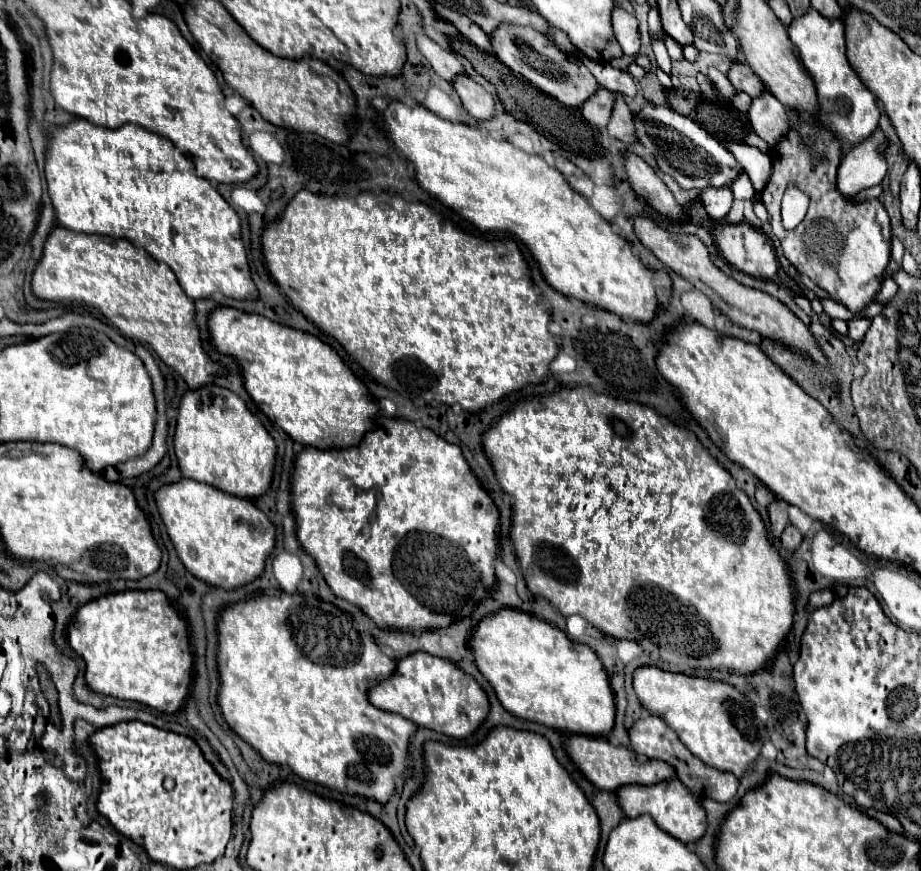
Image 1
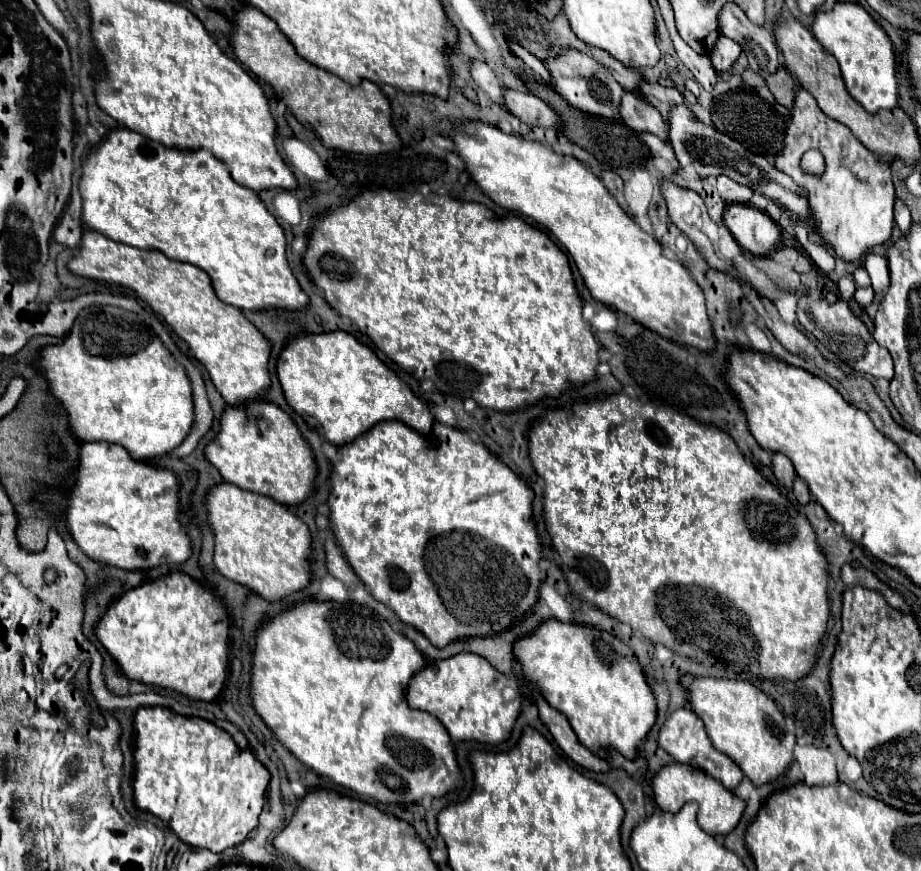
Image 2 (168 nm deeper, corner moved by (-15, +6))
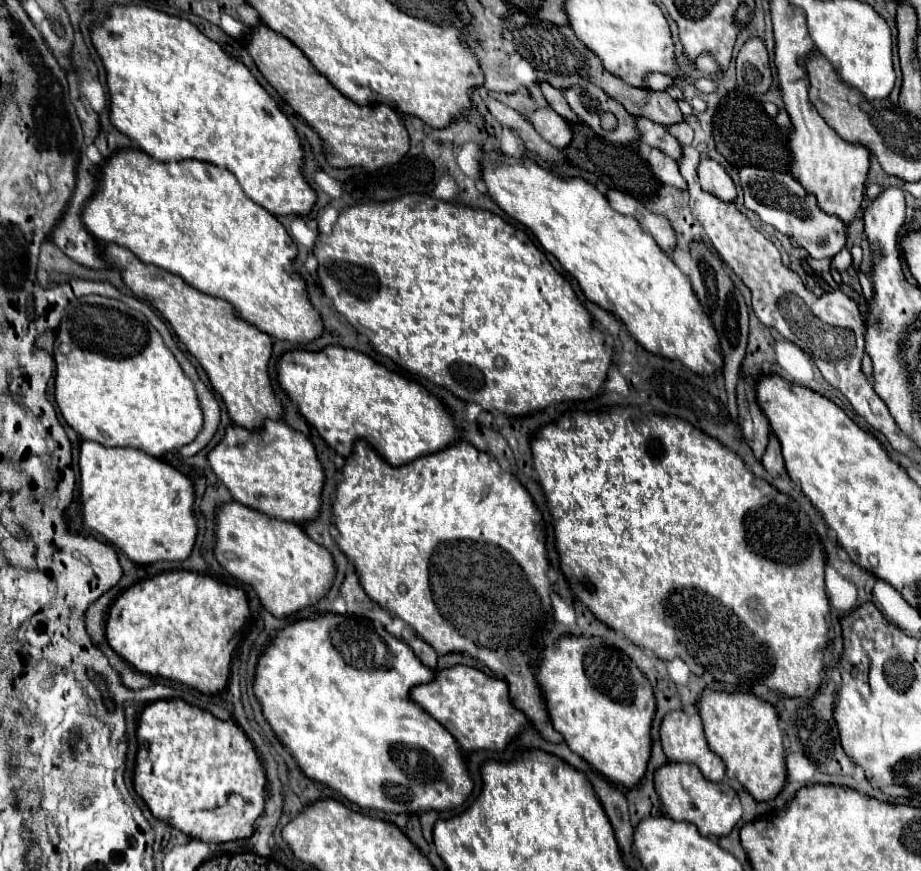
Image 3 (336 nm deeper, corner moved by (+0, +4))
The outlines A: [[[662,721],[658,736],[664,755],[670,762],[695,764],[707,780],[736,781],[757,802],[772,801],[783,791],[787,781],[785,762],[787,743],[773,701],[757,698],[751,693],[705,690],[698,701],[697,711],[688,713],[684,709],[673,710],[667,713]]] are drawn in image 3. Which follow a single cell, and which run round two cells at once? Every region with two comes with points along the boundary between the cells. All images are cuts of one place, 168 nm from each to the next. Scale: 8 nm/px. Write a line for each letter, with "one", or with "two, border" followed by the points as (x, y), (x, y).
A: two, border (697, 711), (702, 722), (706, 743), (724, 763), (726, 778)

